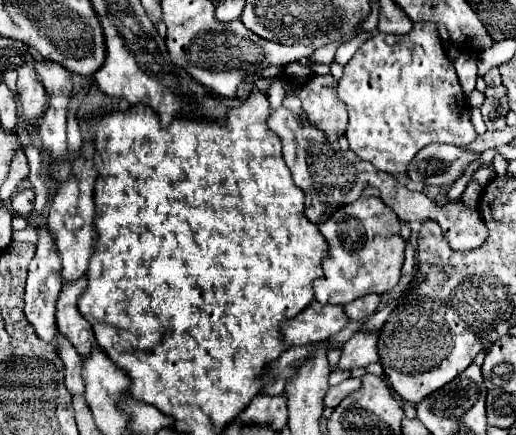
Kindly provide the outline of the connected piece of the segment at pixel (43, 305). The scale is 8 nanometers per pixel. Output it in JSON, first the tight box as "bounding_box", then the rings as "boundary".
{"bounding_box":[24,228,62,348],"boundary":[[[38,228],[38,244],[36,244],[36,256],[30,262],[28,268],[28,280],[24,288],[24,316],[34,326],[34,332],[40,340],[56,348],[56,300],[62,290],[62,282],[58,282],[58,258],[54,254],[54,238],[50,238],[50,232],[46,228]]]}

